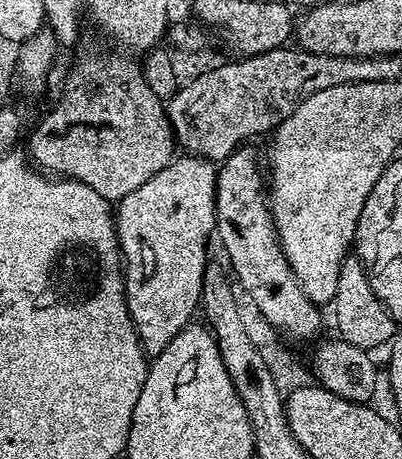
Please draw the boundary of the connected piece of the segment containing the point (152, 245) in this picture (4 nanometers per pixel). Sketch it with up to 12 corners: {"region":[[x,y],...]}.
{"region":[[178,157],[117,200],[147,356],[202,302],[218,167]]}

